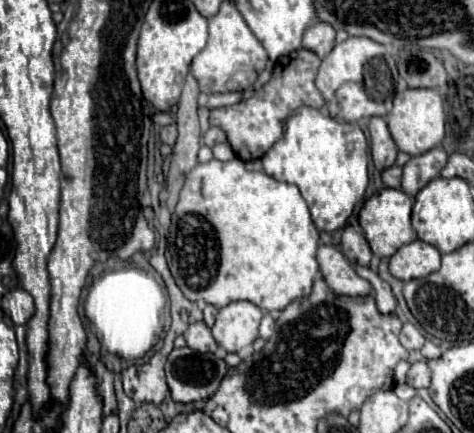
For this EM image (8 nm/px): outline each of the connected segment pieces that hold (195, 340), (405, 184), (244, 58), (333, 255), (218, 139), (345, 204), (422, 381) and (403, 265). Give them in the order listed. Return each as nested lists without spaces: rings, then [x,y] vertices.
[[[198,321],[198,323],[192,323],[186,333],[184,333],[184,339],[188,343],[190,349],[196,349],[200,353],[214,353],[218,349],[214,337],[212,337],[212,331],[208,329],[208,325],[204,321]]]
[[[442,147],[430,149],[428,153],[416,155],[412,157],[406,165],[404,165],[404,175],[402,175],[402,189],[414,197],[428,181],[432,181],[432,177],[438,177],[442,167],[446,165],[446,151]]]
[[[224,1],[220,11],[208,19],[208,43],[192,59],[190,71],[198,79],[202,93],[228,93],[252,87],[256,77],[264,71],[266,63],[268,55],[262,43],[252,35],[238,9],[232,3]]]
[[[320,245],[316,259],[320,263],[320,271],[322,271],[328,287],[334,293],[340,293],[340,295],[368,295],[372,291],[370,283],[366,279],[362,279],[352,269],[352,265],[348,263],[348,259],[344,257],[344,253],[338,247]]]
[[[210,127],[210,129],[204,133],[204,137],[202,137],[202,143],[204,143],[206,147],[214,147],[216,143],[224,143],[224,141],[226,141],[226,135],[224,135],[224,131],[218,129],[218,127]]]
[[[300,107],[288,117],[282,139],[264,153],[262,165],[276,181],[296,185],[308,203],[314,225],[332,233],[344,227],[354,205],[366,193],[368,141],[358,123],[336,121],[320,109]]]
[[[416,361],[412,363],[408,375],[406,375],[406,383],[412,385],[414,389],[422,389],[422,387],[430,387],[430,369],[426,365],[426,361]]]
[[[412,241],[390,257],[390,273],[402,281],[420,279],[440,267],[440,251],[424,241]]]

